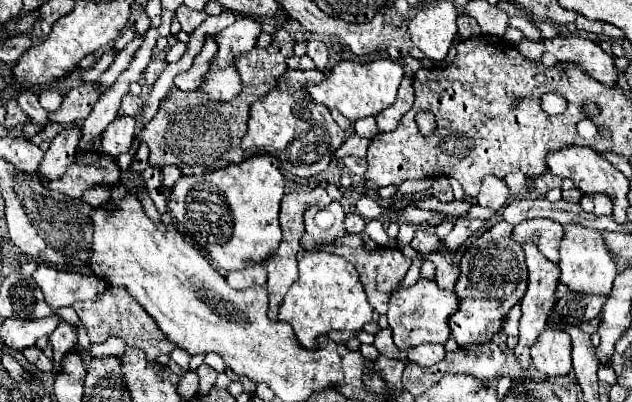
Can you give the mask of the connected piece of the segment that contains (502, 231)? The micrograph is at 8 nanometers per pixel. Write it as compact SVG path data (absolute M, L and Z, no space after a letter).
M497 222L483 234L479 234L465 250L459 262L459 280L455 294L459 298L459 310L449 318L451 336L459 346L483 344L501 330L501 322L515 306L527 288L527 266L523 248L511 238L513 224Z

